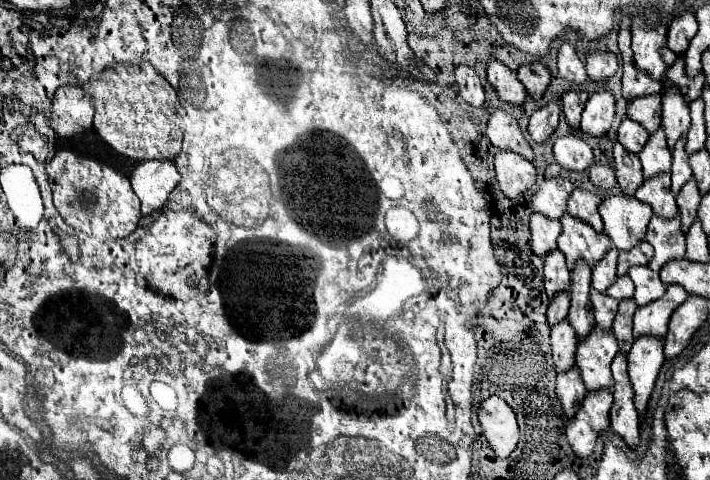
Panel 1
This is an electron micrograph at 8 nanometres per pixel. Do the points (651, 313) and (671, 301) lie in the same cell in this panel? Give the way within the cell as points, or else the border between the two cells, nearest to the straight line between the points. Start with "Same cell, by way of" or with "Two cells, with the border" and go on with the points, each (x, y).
Same cell, by way of (661, 308)

